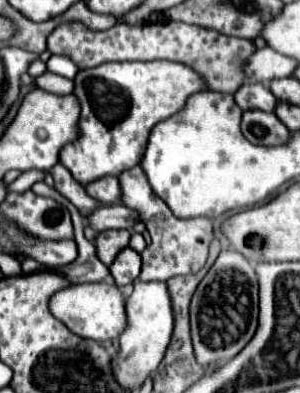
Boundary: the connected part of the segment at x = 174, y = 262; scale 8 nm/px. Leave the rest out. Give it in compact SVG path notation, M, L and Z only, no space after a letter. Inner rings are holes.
M141 164L135 168L129 168L127 172L119 174L119 184L123 188L123 200L121 204L137 210L141 214L141 222L147 224L147 231L151 237L151 244L141 253L142 268L139 274L141 282L165 282L171 276L179 274L195 274L203 268L207 260L207 248L213 240L213 226L209 218L191 218L191 220L179 220L173 216L173 212L151 192L151 186L147 184L147 176L143 176Z

